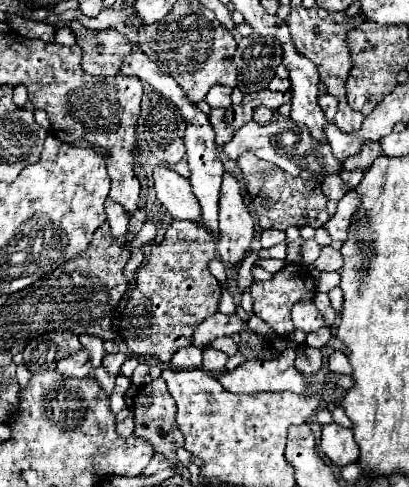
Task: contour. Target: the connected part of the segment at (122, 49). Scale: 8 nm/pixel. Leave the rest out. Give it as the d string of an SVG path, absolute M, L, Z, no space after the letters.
M71 21L71 31L77 37L77 45L83 49L81 67L89 75L117 75L123 57L133 49L129 37L115 29L91 31L79 21Z

